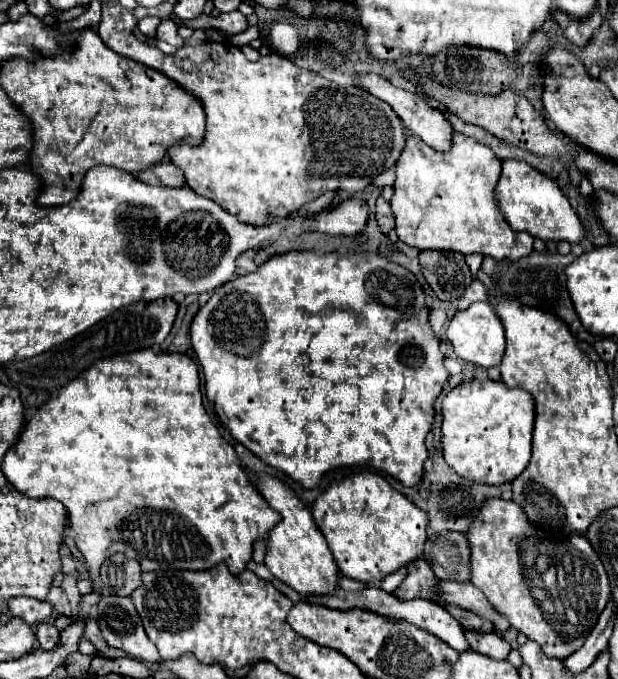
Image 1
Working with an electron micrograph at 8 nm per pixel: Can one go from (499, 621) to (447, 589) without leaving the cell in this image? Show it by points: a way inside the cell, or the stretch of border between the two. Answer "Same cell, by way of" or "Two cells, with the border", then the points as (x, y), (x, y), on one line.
Same cell, by way of (485, 610)

